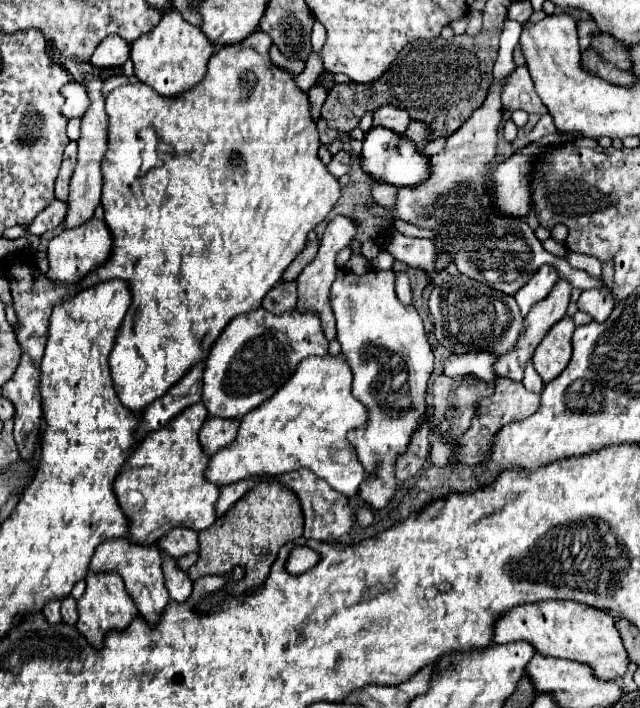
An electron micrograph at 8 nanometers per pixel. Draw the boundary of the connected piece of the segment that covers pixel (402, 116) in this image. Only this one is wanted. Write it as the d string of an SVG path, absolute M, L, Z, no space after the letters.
M381 106L377 112L373 112L373 126L391 128L397 134L405 134L409 122L409 114L397 106Z

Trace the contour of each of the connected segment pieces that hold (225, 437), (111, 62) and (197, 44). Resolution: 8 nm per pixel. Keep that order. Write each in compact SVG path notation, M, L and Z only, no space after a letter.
M209 416L205 420L205 428L201 428L201 436L199 436L201 446L205 448L205 452L209 452L213 456L217 450L221 450L233 442L233 438L237 436L237 428L239 428L237 420Z
M107 36L97 50L91 56L91 66L93 68L115 68L115 66L123 66L129 58L129 44L119 38L119 36Z
M177 10L165 12L161 22L153 30L141 34L131 44L135 76L161 96L177 96L193 88L199 80L203 80L211 56L213 56L211 40L197 26L185 22Z

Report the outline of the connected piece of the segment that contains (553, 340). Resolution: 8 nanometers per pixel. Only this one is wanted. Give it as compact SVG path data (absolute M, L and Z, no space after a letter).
M565 316L547 332L547 336L537 346L533 354L533 366L545 384L557 378L567 368L573 352L571 346L573 332L575 332L575 324L569 316Z

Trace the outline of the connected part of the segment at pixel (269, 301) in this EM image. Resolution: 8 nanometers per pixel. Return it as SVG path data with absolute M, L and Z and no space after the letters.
M279 282L263 300L263 308L269 310L271 314L283 314L293 310L295 302L297 302L297 284L295 282Z

